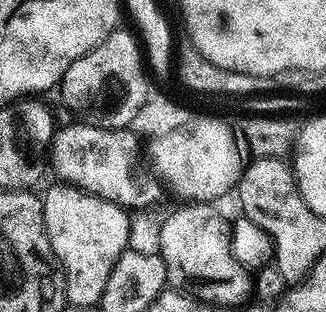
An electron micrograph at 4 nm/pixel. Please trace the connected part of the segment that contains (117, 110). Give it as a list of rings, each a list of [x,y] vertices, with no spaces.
[[[131,30],[111,31],[98,46],[87,51],[66,69],[58,84],[60,99],[77,115],[81,124],[105,129],[121,129],[135,120],[138,109],[149,98],[149,76],[141,44]]]

